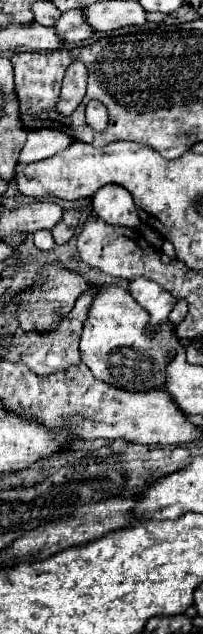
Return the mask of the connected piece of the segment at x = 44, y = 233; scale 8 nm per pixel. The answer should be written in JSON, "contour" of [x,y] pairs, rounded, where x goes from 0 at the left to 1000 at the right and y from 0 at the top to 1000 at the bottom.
{"contour":[[[232,361],[172,364],[172,386],[182,386],[182,393],[251,393],[271,386],[251,364],[232,364]]]}

